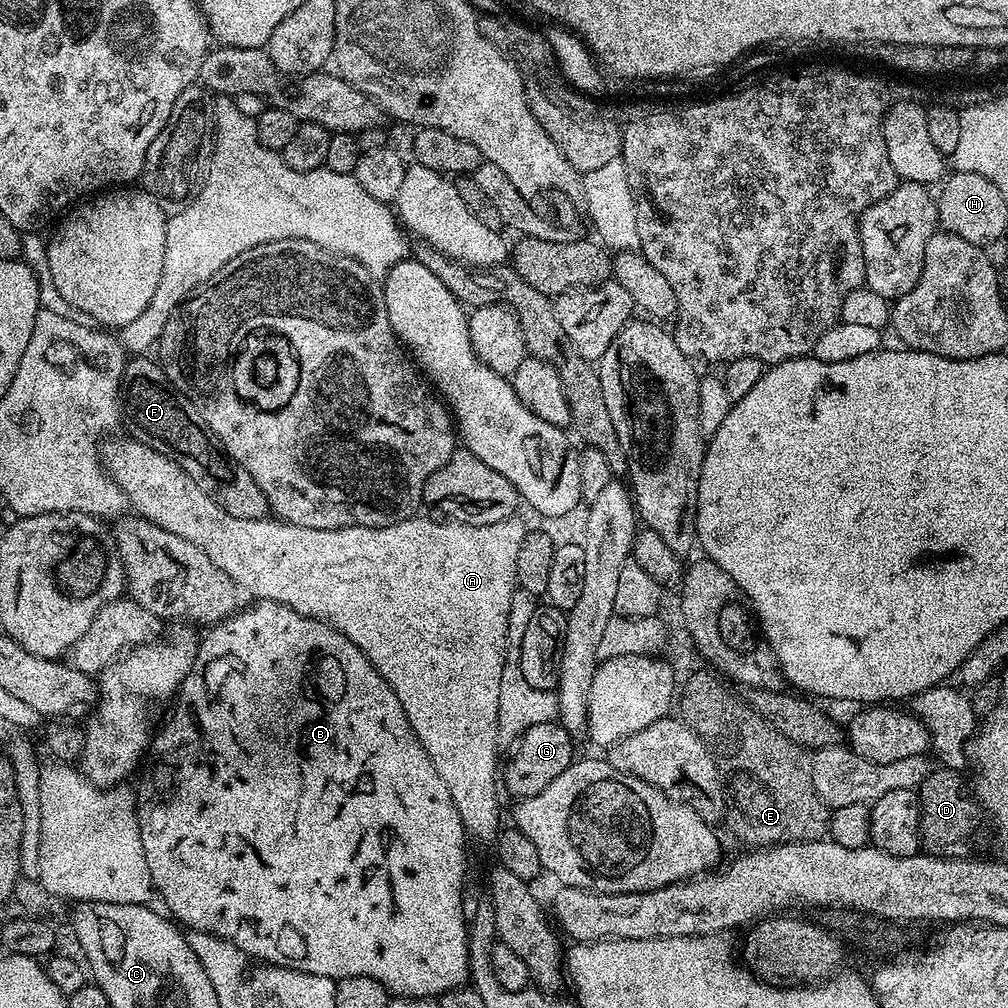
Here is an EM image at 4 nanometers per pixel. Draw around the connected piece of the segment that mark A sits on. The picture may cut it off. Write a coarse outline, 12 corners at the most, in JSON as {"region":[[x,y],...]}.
{"region":[[135,438],[135,515],[382,674],[467,833],[501,831],[520,518],[226,514]]}

